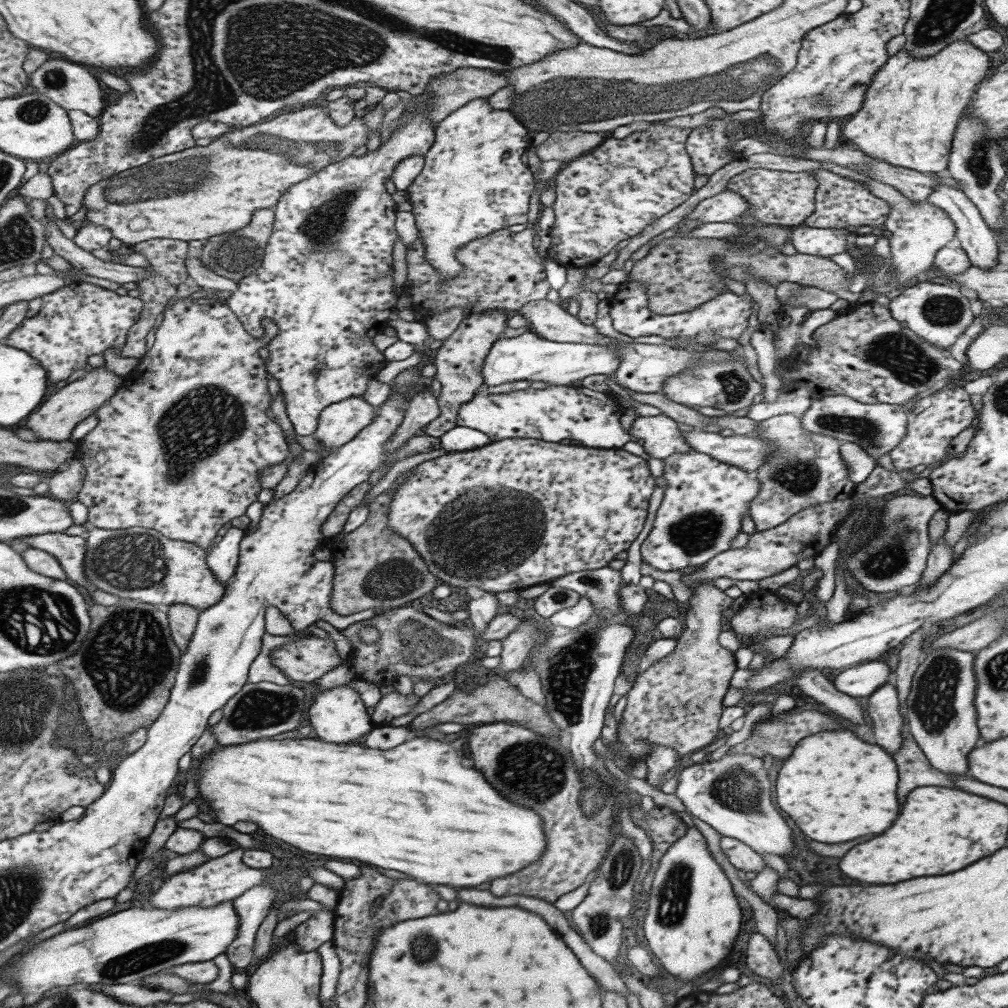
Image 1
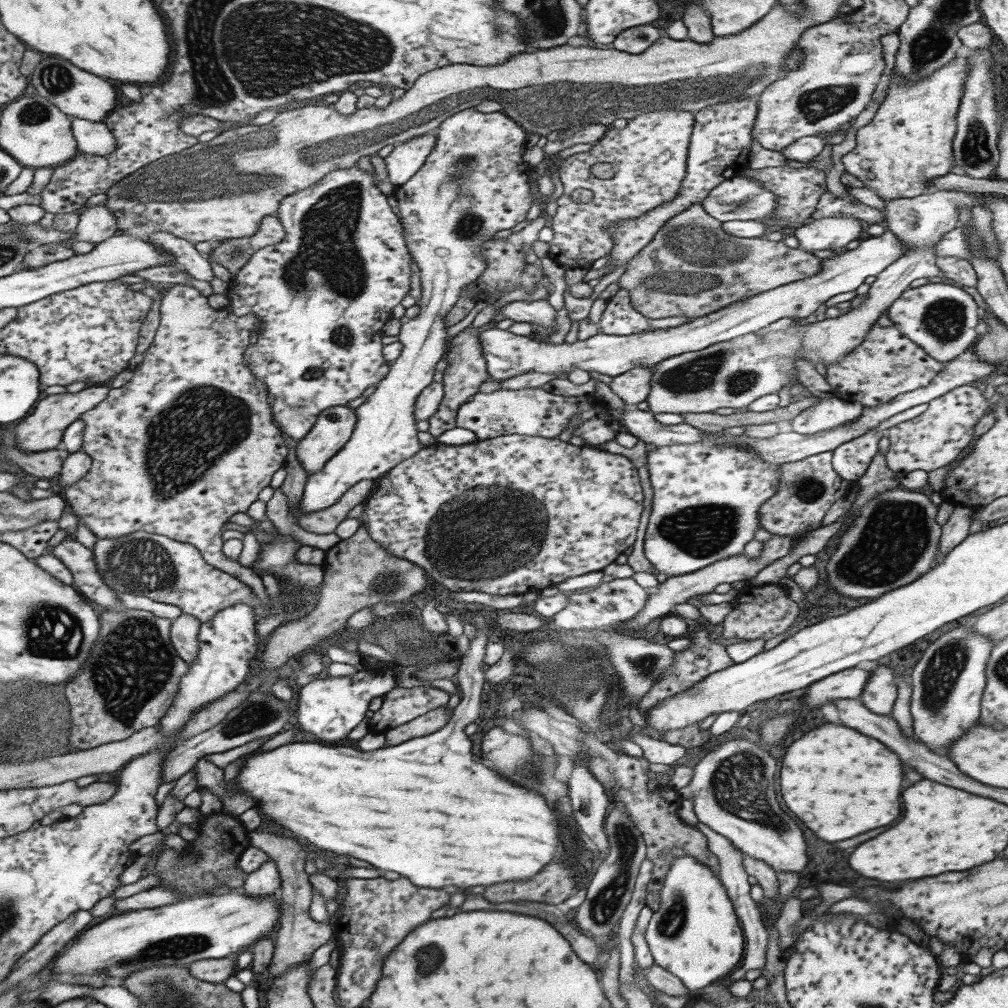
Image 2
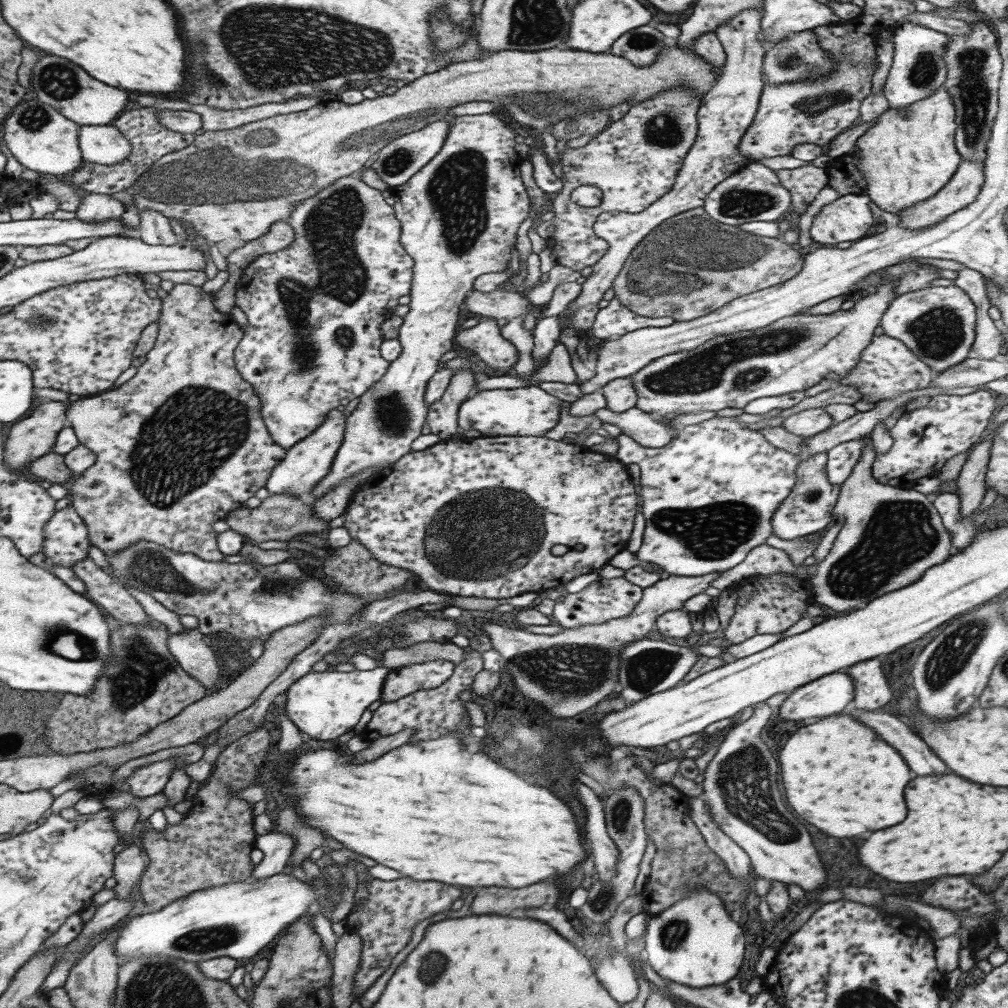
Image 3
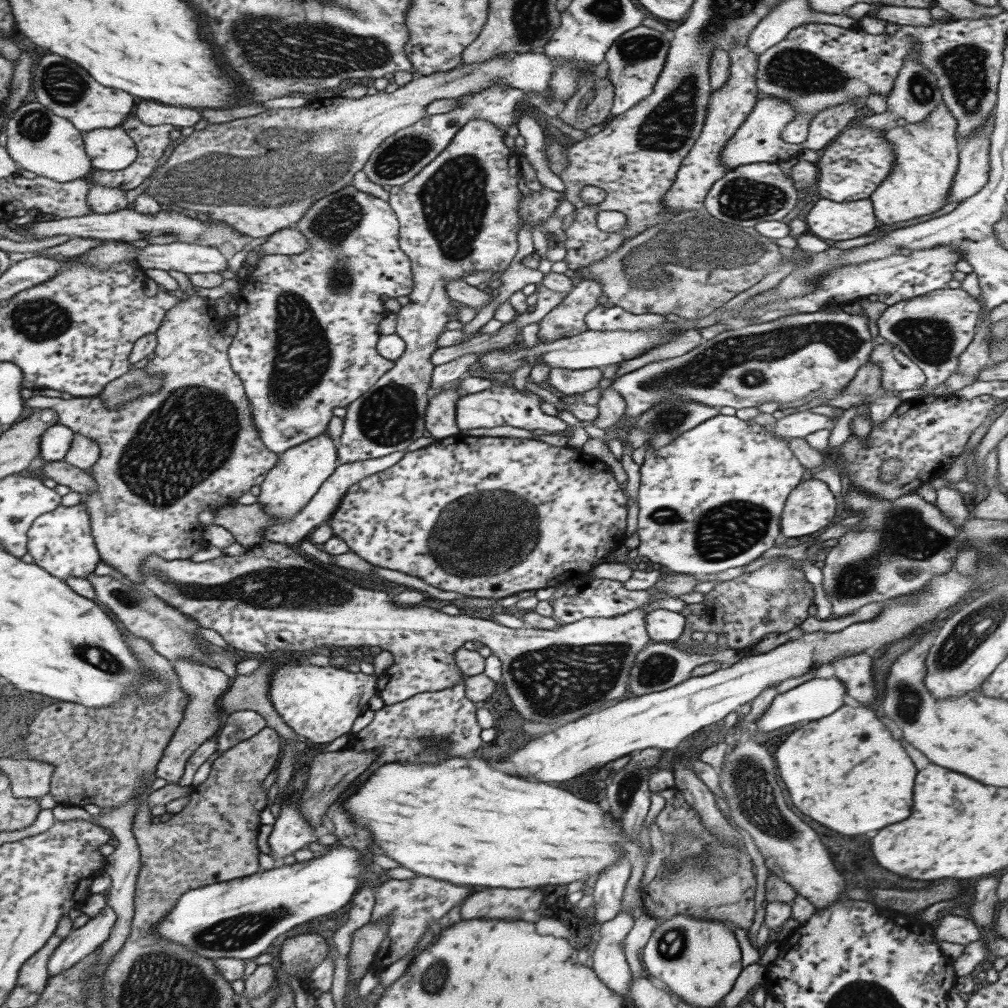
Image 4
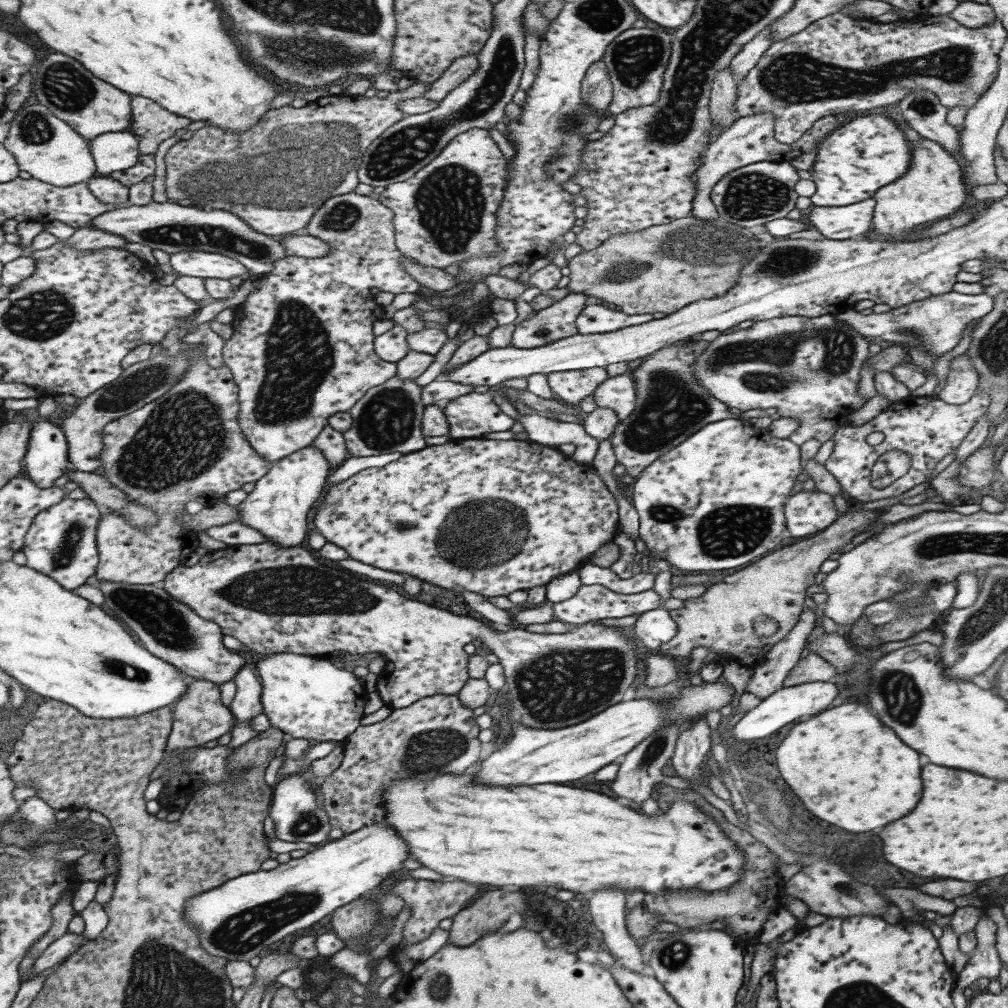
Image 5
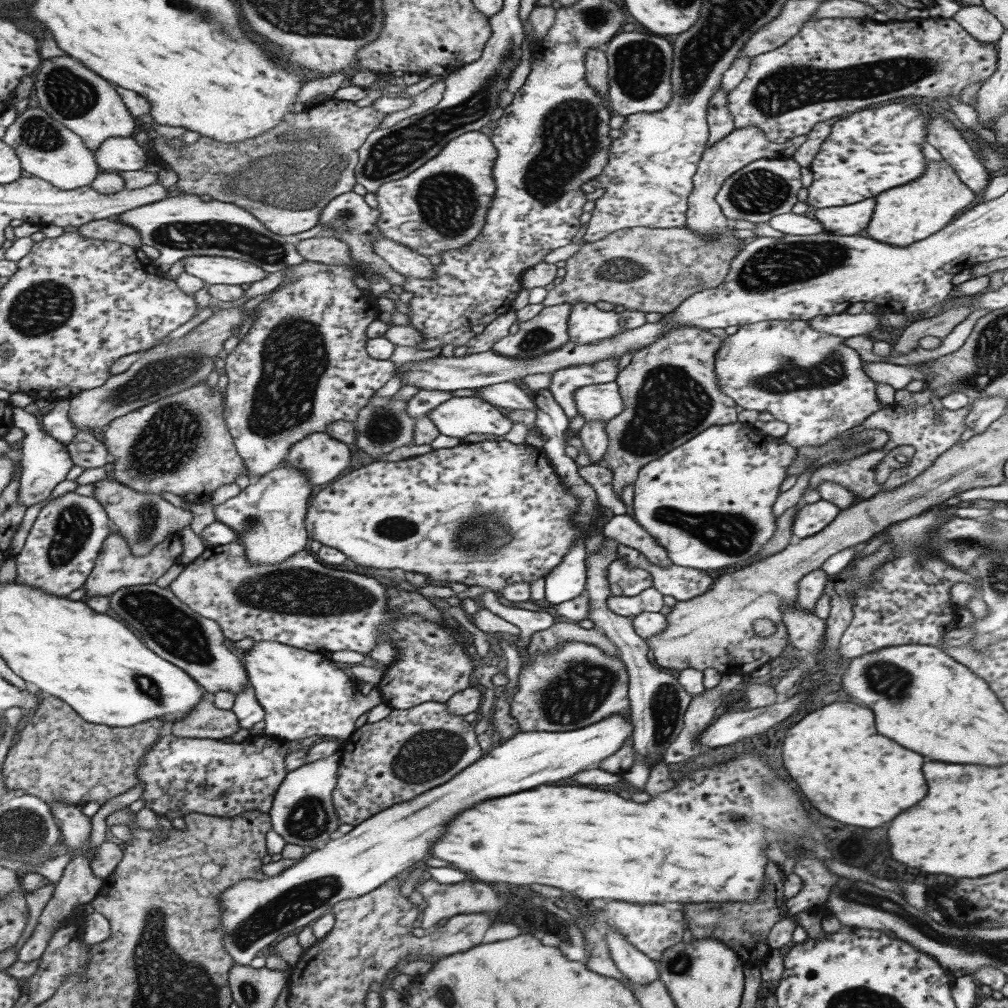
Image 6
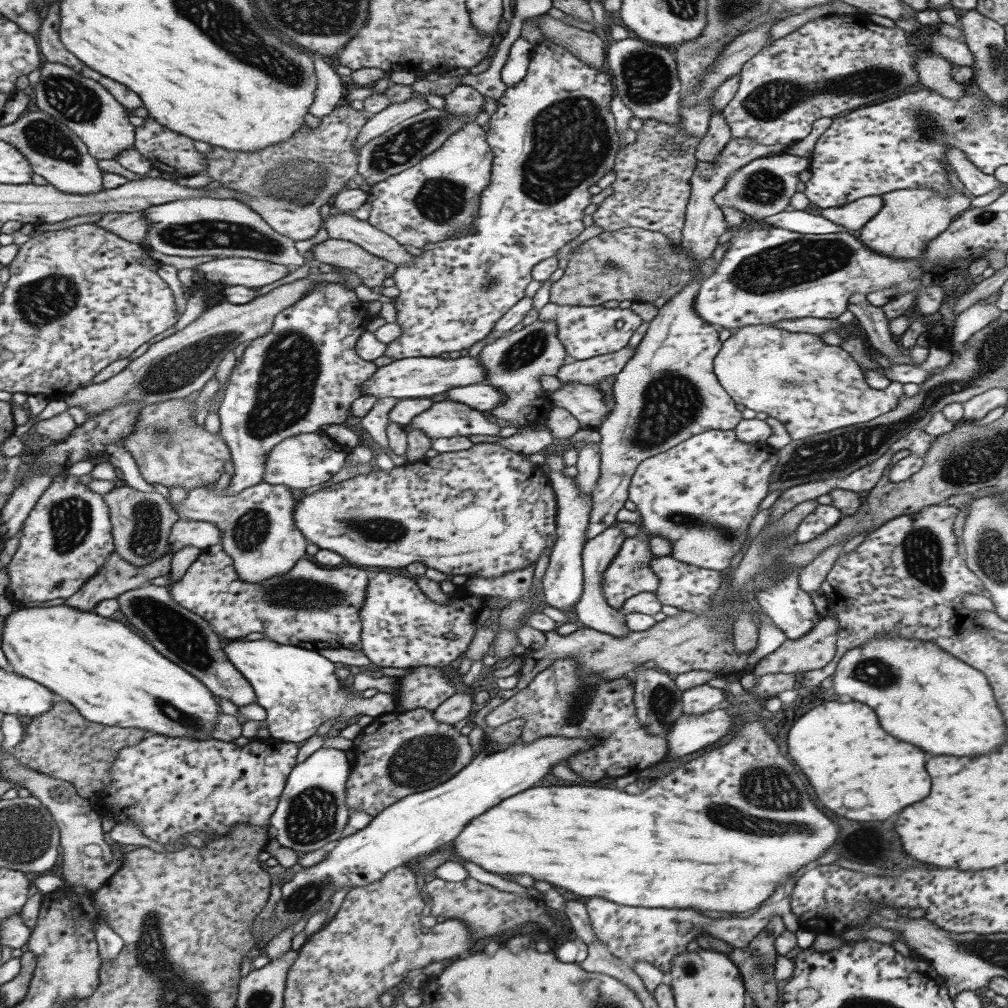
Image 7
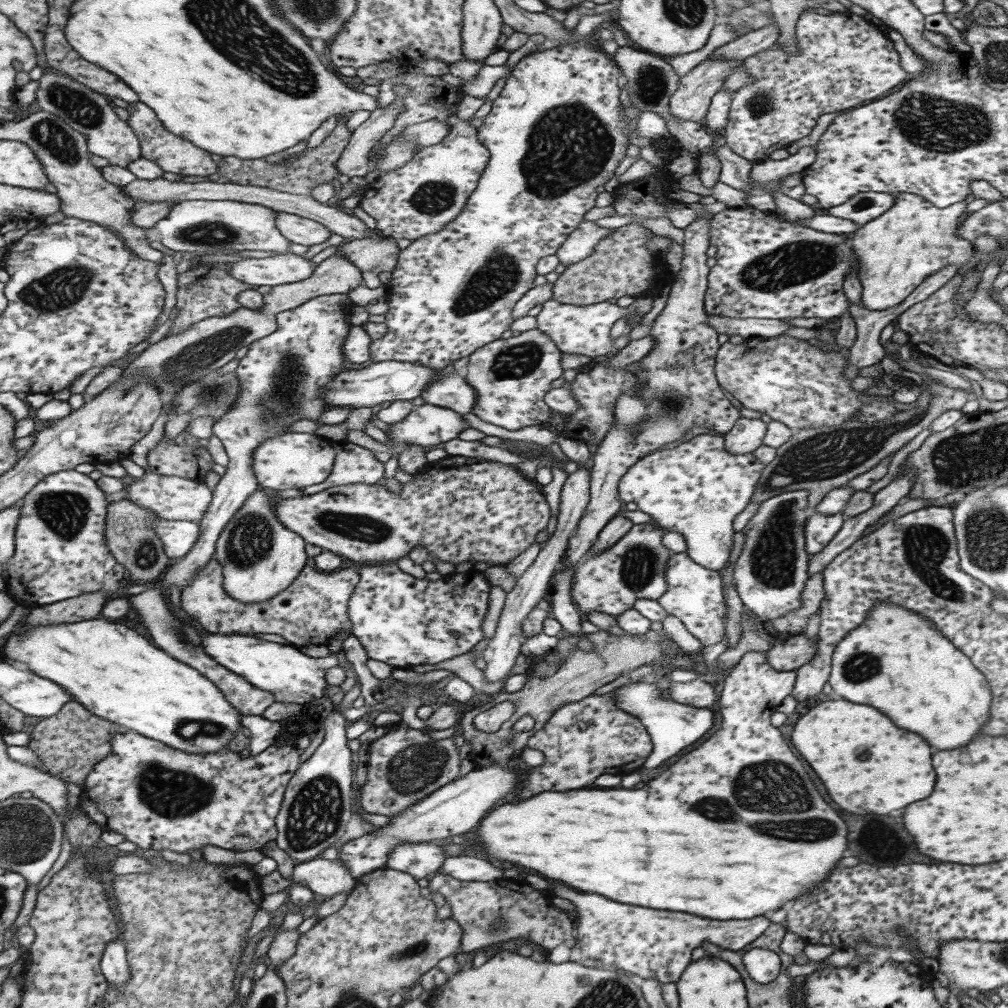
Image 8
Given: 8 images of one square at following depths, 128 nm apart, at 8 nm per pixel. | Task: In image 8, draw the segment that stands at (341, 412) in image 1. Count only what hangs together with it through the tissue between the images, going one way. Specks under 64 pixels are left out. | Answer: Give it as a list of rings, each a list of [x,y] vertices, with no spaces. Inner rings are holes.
[[[138,441],[127,453],[129,460],[142,467],[145,473],[141,478],[127,479],[124,488],[116,492],[115,497],[122,500],[130,500],[130,502],[134,502],[140,508],[158,514],[160,519],[200,522],[202,515],[206,513],[206,509],[208,509],[208,505],[212,501],[213,491],[210,490],[204,480],[198,482],[180,476],[154,473],[146,460],[146,450],[147,448]],[[258,488],[254,494],[248,496],[248,500],[242,504],[242,508],[234,514],[234,518],[229,520],[224,530],[220,533],[216,541],[215,553],[216,558],[222,564],[224,572],[224,590],[234,601],[244,605],[258,605],[269,602],[274,599],[276,594],[286,590],[290,584],[296,580],[298,574],[304,566],[308,556],[304,551],[306,541],[302,536],[280,524],[280,520],[274,514],[274,501],[278,496],[271,490]]]

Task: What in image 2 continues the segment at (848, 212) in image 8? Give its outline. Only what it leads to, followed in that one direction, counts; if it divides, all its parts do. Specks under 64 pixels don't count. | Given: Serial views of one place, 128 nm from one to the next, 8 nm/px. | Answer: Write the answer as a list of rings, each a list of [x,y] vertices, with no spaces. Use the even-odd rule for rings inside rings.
[[[826,217],[789,232],[798,239],[799,248],[812,253],[815,250],[844,250],[848,242],[861,239],[862,230],[862,221],[858,217]]]

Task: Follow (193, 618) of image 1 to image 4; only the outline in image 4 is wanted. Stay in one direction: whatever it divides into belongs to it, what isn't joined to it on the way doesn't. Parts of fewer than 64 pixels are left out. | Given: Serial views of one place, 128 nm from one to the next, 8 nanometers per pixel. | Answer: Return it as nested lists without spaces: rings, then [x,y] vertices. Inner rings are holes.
[[[174,660],[171,664],[180,678],[182,690],[188,694],[188,703],[186,703],[182,721],[176,727],[175,733],[162,753],[162,758],[158,761],[155,775],[157,778],[164,778],[167,784],[179,784],[188,758],[194,754],[195,750],[202,748],[206,742],[215,738],[219,732],[224,718],[220,715],[218,698],[224,695],[231,683],[226,673],[218,667],[210,668],[206,664],[198,664],[190,660]]]

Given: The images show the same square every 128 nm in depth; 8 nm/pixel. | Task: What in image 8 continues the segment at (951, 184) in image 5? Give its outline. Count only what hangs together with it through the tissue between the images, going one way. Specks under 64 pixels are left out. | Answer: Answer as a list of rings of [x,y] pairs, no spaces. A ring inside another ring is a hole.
[[[900,192],[894,195],[890,212],[864,223],[852,242],[852,250],[860,262],[858,278],[862,284],[862,304],[871,311],[884,311],[900,304],[922,281],[952,263],[961,270],[971,268],[973,243],[957,238],[958,220],[966,210],[966,202],[938,208],[926,198]]]

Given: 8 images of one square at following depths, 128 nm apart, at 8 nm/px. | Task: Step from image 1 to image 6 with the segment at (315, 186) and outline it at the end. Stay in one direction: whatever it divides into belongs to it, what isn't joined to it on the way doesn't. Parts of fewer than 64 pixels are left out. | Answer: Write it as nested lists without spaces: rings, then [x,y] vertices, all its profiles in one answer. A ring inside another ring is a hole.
[[[353,190],[350,192],[345,192],[344,194],[334,197],[326,206],[322,209],[320,214],[320,220],[318,224],[326,224],[331,227],[335,232],[338,239],[344,241],[350,247],[350,253],[352,257],[362,265],[360,266],[328,266],[326,264],[304,262],[302,264],[296,264],[296,266],[288,266],[284,268],[285,276],[283,278],[282,284],[270,292],[270,297],[262,303],[260,303],[256,309],[258,309],[258,314],[256,314],[257,320],[252,325],[252,328],[248,330],[244,339],[241,340],[236,346],[236,349],[228,355],[226,358],[225,372],[228,376],[228,386],[225,388],[225,401],[226,405],[224,409],[224,420],[226,420],[226,426],[228,426],[228,432],[234,440],[234,446],[238,450],[239,456],[242,458],[243,466],[247,469],[246,476],[249,476],[251,481],[255,481],[257,478],[268,474],[268,472],[274,471],[280,464],[282,460],[290,451],[290,447],[294,443],[302,440],[302,438],[312,434],[314,432],[324,432],[326,430],[327,424],[331,422],[336,422],[336,420],[348,420],[348,422],[353,422],[358,416],[358,410],[364,408],[372,398],[372,396],[380,389],[384,387],[386,382],[396,374],[397,365],[390,362],[388,359],[374,359],[371,358],[365,350],[366,344],[369,341],[366,332],[368,326],[377,318],[382,317],[381,311],[374,306],[375,299],[370,295],[364,294],[358,286],[355,284],[355,277],[360,275],[366,276],[366,271],[376,271],[380,275],[384,275],[391,285],[404,286],[406,283],[406,276],[398,274],[386,260],[380,258],[374,248],[372,248],[372,241],[378,239],[378,237],[384,236],[378,227],[376,226],[376,221],[378,221],[378,215],[380,215],[380,210],[378,208],[371,208],[365,201],[364,195],[357,194]]]

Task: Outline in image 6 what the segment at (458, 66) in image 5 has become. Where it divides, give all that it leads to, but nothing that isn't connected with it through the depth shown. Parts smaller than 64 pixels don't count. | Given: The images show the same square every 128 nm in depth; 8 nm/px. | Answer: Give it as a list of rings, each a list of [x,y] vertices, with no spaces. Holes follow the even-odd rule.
[[[448,74],[440,76],[429,88],[412,97],[412,103],[410,103],[410,106],[405,109],[400,109],[400,111],[387,114],[383,119],[383,122],[379,123],[378,128],[390,128],[398,124],[398,122],[410,118],[410,116],[434,108],[443,97],[446,86],[446,77],[448,77]]]

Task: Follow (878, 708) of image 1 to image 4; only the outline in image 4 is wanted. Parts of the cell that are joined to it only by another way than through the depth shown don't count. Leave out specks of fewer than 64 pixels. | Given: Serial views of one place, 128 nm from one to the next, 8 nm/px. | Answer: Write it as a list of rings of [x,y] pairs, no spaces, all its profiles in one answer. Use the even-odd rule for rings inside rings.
[[[862,651],[852,655],[842,655],[830,661],[835,676],[844,684],[846,692],[862,706],[872,704],[877,690],[872,674],[872,655]]]

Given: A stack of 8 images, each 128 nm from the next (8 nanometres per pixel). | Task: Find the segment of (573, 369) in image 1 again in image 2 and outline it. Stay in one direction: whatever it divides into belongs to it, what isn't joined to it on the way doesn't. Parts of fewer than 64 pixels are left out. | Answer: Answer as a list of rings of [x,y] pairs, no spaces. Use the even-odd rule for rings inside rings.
[[[885,230],[880,236],[860,239],[860,245],[857,248],[840,250],[835,252],[834,257],[822,259],[820,271],[806,279],[755,294],[744,301],[736,301],[716,312],[689,320],[687,324],[678,325],[675,328],[646,330],[630,336],[598,333],[588,340],[578,340],[572,344],[552,344],[534,335],[516,336],[507,330],[499,330],[491,324],[486,330],[481,330],[478,341],[490,379],[503,381],[530,371],[548,374],[566,371],[568,374],[574,367],[614,378],[637,367],[654,367],[672,356],[697,352],[716,343],[756,333],[781,318],[806,318],[816,312],[820,304],[832,296],[852,292],[868,276],[880,274],[892,262],[896,262],[904,252],[908,252],[906,243],[902,244],[902,241],[898,240],[898,235]]]

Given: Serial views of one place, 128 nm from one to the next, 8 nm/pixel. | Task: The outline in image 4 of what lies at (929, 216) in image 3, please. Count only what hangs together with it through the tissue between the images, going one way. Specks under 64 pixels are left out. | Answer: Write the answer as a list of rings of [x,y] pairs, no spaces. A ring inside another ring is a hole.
[[[995,116],[986,118],[984,125],[978,127],[959,147],[959,166],[956,171],[948,203],[962,202],[973,197],[986,186],[990,172],[990,136],[994,130]]]

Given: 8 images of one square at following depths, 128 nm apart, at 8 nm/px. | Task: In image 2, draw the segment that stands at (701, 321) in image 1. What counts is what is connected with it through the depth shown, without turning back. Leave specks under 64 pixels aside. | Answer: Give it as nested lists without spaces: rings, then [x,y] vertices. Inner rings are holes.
[[[624,288],[607,300],[606,310],[600,318],[597,326],[599,333],[613,336],[630,336],[646,330],[658,330],[675,328],[675,326],[687,324],[689,320],[684,316],[666,317],[664,319],[646,318],[632,306],[630,292]]]

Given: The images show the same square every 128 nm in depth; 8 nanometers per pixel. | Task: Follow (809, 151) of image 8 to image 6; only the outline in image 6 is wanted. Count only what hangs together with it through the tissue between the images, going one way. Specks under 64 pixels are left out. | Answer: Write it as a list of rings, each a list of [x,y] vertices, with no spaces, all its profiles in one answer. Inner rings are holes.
[[[793,158],[756,160],[728,176],[715,199],[721,206],[724,216],[728,218],[749,220],[756,224],[767,223],[774,216],[790,212],[792,206],[798,202],[796,195],[802,188],[800,168]]]

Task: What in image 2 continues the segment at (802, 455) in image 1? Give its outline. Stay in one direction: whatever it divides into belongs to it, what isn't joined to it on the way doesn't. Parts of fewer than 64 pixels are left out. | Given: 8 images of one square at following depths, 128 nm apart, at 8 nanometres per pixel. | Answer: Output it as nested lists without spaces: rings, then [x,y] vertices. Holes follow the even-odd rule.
[[[832,451],[810,456],[792,463],[781,464],[780,490],[768,498],[760,508],[760,528],[772,535],[796,536],[802,532],[810,532],[824,525],[823,518],[828,509],[850,493],[854,483],[844,480],[832,466]]]

